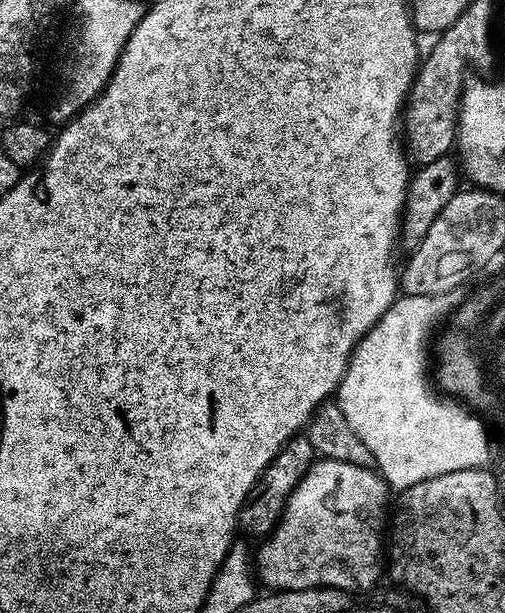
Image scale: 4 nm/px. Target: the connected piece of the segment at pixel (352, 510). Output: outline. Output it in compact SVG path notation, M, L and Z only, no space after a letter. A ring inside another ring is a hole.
M324 458L310 463L304 478L297 481L295 490L285 503L285 510L281 513L281 520L277 524L277 527L273 529L268 539L262 543L266 544L261 549L256 549L255 572L259 577L260 583L262 580L267 586L266 589L284 590L287 592L299 590L300 588L344 588L346 590L354 590L353 588L371 587L380 578L381 572L383 576L383 528L381 532L381 519L384 516L386 519L387 516L385 503L389 500L389 492L391 493L390 485L373 468L364 468L363 466L355 466L351 462L341 462L339 460L328 460Z

